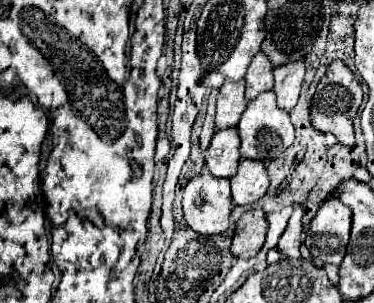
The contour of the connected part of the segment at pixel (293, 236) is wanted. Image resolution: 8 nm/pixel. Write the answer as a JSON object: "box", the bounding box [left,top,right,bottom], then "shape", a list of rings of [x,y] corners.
{"box":[279,206,303,258],"shape":[[[295,206],[293,208],[293,214],[289,218],[289,224],[279,240],[279,252],[283,256],[289,256],[289,258],[299,258],[301,252],[299,252],[299,246],[301,246],[301,232],[303,232],[303,208]]]}

